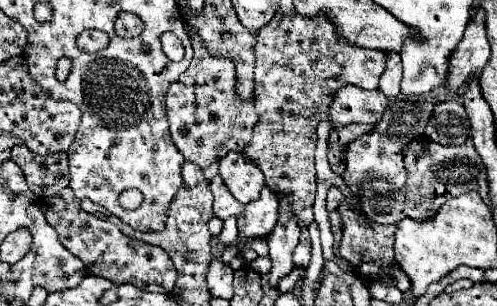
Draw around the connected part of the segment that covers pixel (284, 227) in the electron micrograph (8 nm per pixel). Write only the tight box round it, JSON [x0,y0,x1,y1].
[267,191,299,287]

